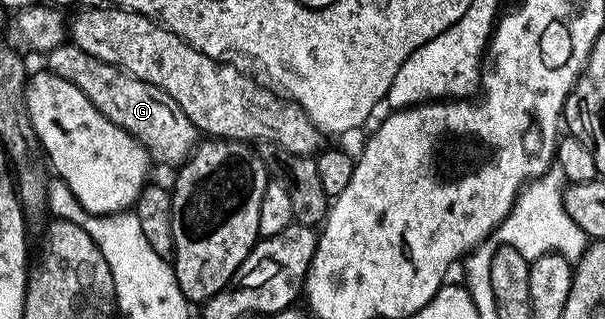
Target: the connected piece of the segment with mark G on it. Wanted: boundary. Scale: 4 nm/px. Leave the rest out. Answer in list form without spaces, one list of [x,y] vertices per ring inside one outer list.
[[[72,42],[60,44],[47,54],[48,71],[54,72],[59,78],[79,86],[83,94],[95,107],[103,113],[115,126],[127,130],[141,147],[149,153],[154,161],[161,164],[173,164],[180,166],[189,159],[193,149],[199,143],[199,133],[191,118],[183,114],[183,110],[163,90],[159,90],[153,84],[143,82],[135,78],[130,72],[124,72],[122,68],[111,66],[99,58],[91,58],[83,50],[79,50]]]

